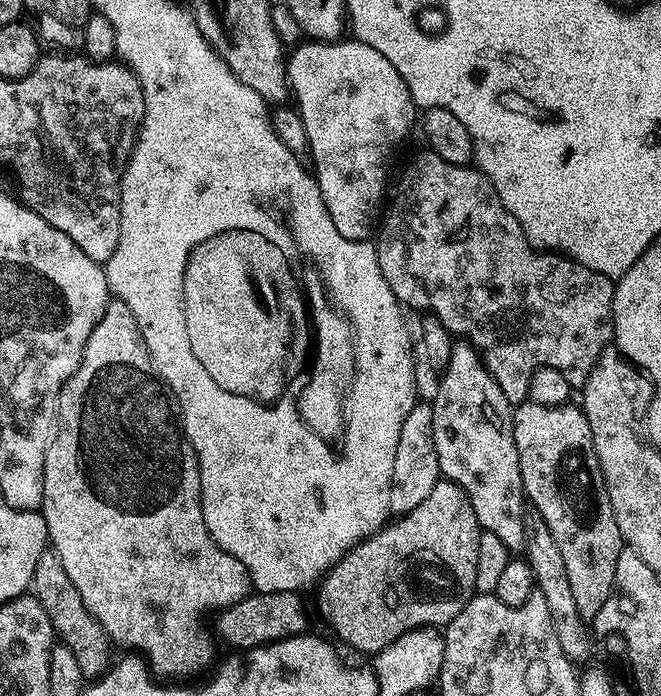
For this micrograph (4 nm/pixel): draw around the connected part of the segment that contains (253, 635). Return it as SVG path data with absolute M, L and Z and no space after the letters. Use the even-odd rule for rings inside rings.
M257 592L242 597L228 608L221 608L215 613L216 632L229 644L229 649L243 650L245 648L257 648L263 644L273 644L276 640L285 640L291 636L301 635L308 624L308 616L304 613L301 597L294 592Z

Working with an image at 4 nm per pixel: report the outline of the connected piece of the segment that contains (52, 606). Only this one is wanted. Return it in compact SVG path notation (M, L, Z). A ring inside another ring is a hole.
M45 550L42 558L38 558L38 566L34 566L30 592L36 597L42 610L46 610L52 623L53 633L58 637L59 643L68 647L70 654L74 654L78 667L84 671L85 677L103 676L113 659L113 645L102 630L102 626L94 618L94 614L90 614L90 610L86 608L86 602L82 602L82 594L78 594L74 582L70 582L66 570L62 570L62 562L56 557L55 551Z

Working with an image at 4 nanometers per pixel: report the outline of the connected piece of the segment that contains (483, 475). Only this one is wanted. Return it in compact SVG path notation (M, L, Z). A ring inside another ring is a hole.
M467 342L453 343L449 368L444 371L439 380L441 380L440 386L435 398L432 398L431 406L434 410L435 453L438 454L440 475L445 479L454 482L464 493L467 494L467 497L470 498L471 506L474 507L475 517L478 518L480 527L483 531L495 534L495 537L506 545L511 553L521 553L527 547L527 523L525 520L526 511L524 512L524 508L526 509L526 497L524 495L524 483L521 478L520 459L518 458L518 450L514 443L512 420L512 413L514 411L513 407L502 392L501 387L498 386L496 381L494 381L492 375L485 370L485 366L481 362L480 356L477 355L475 348Z

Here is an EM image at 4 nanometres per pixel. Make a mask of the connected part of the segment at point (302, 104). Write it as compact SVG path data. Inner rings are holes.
M355 38L312 40L304 43L308 44L298 45L293 50L292 57L287 57L286 71L288 73L288 86L294 100L296 96L294 107L302 118L302 126L306 126L306 138L310 138L310 150L312 151L310 168L316 177L316 185L320 188L322 202L326 202L326 210L330 210L330 218L334 218L334 226L337 230L344 237L351 240L368 240L377 231L378 217L382 212L380 199L384 196L384 167L388 164L388 155L407 138L408 131L412 128L412 123L415 120L417 123L418 109L412 100L412 95L402 78L402 74L398 74L398 70L394 70L394 66L390 66L390 62L386 58L382 58L382 54L378 54L378 50L374 50L374 46L366 46L361 40Z

